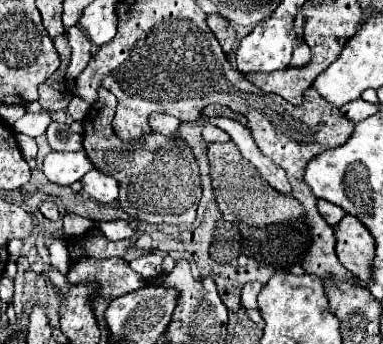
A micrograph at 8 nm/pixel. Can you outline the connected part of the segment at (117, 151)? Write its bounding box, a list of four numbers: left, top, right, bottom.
[83,89,201,225]

